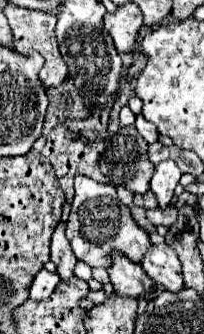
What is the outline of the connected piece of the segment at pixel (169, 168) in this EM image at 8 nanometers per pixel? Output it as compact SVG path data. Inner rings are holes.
M164 160L154 168L154 176L150 180L150 190L158 198L158 206L166 208L174 196L174 188L180 182L180 168L176 166L174 160Z

